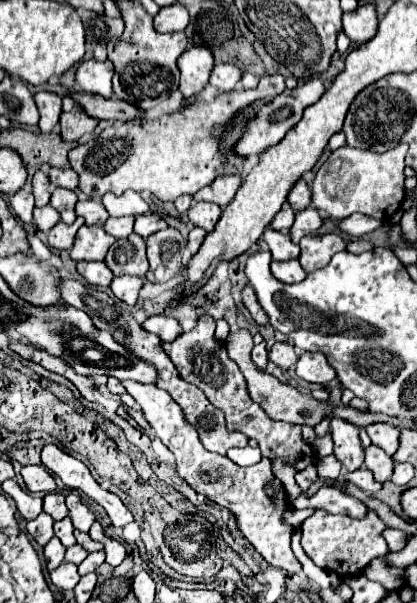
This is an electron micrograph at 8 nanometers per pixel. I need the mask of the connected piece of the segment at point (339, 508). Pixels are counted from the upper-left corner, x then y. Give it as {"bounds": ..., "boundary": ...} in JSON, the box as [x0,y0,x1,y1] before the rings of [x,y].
{"bounds":[296,483,368,519],"boundary":[[[326,483],[314,497],[307,498],[304,494],[300,495],[296,499],[296,509],[304,507],[326,509],[332,511],[334,515],[352,515],[358,519],[364,515],[364,511],[368,511],[360,499],[354,499],[342,487],[334,487],[330,483]]]}

